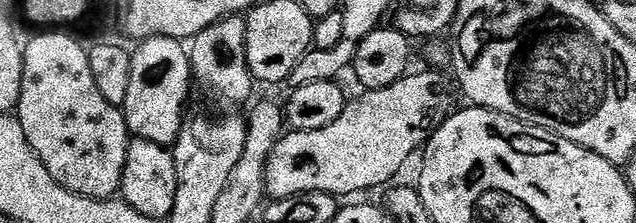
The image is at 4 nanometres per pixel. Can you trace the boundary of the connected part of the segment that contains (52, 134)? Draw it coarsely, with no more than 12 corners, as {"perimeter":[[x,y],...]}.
{"perimeter":[[66,31],[26,41],[17,115],[67,192],[109,200],[132,142]]}

